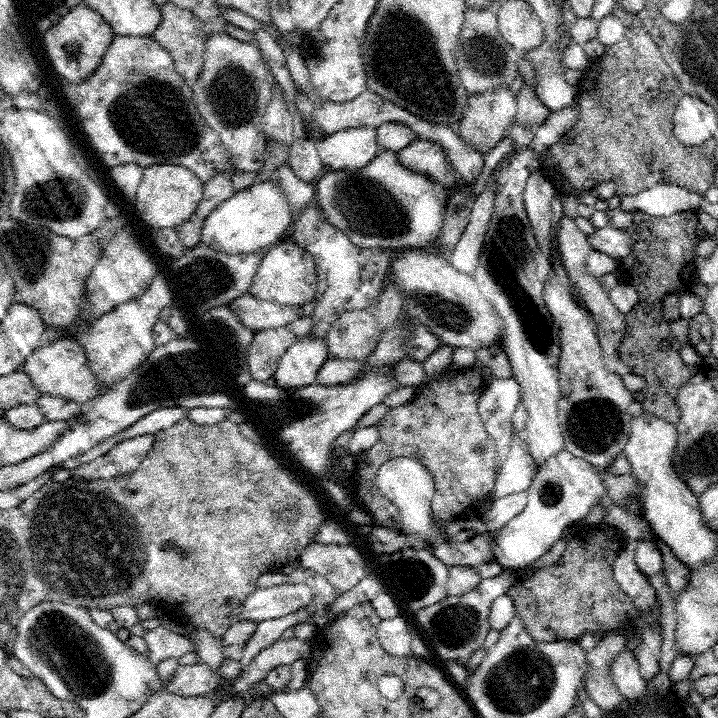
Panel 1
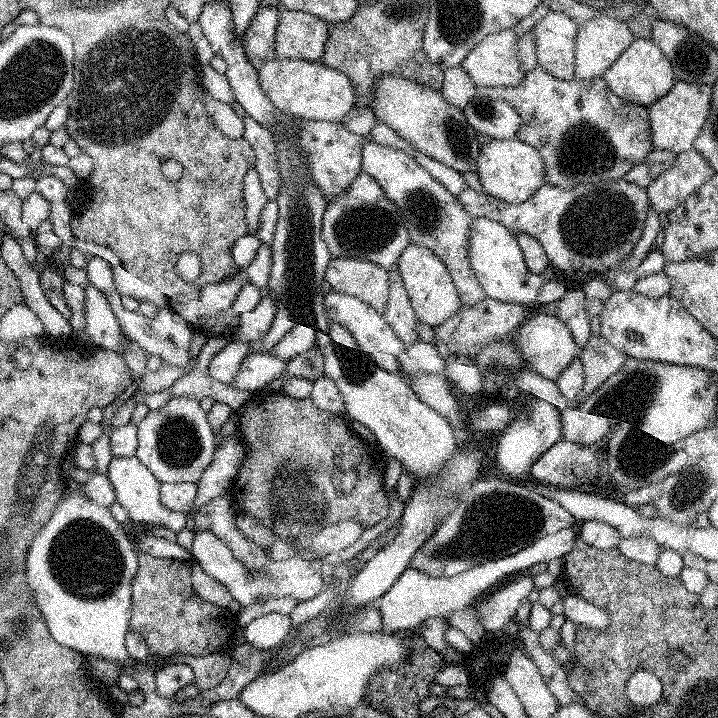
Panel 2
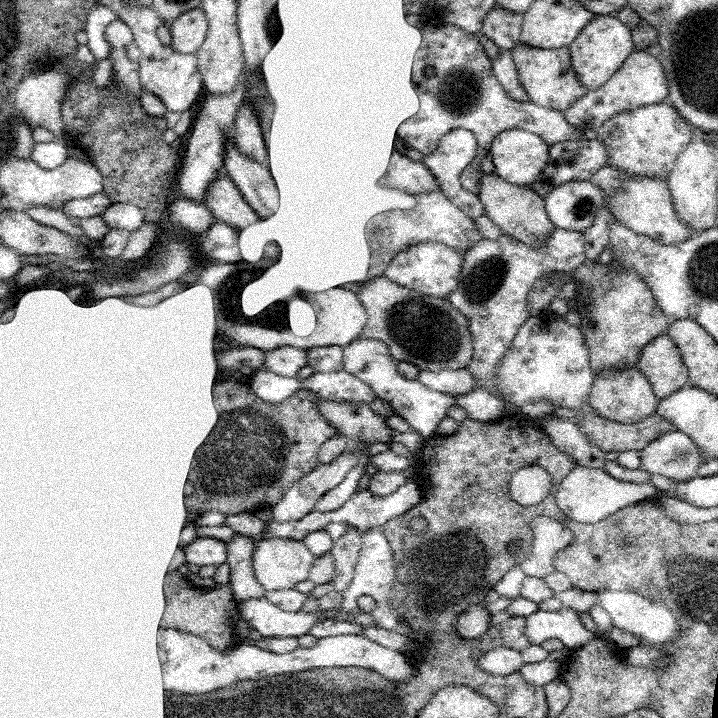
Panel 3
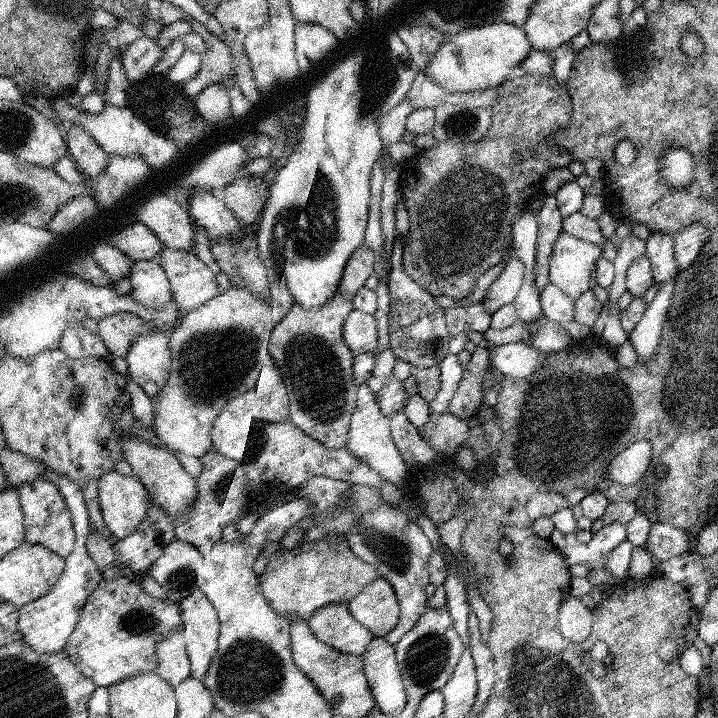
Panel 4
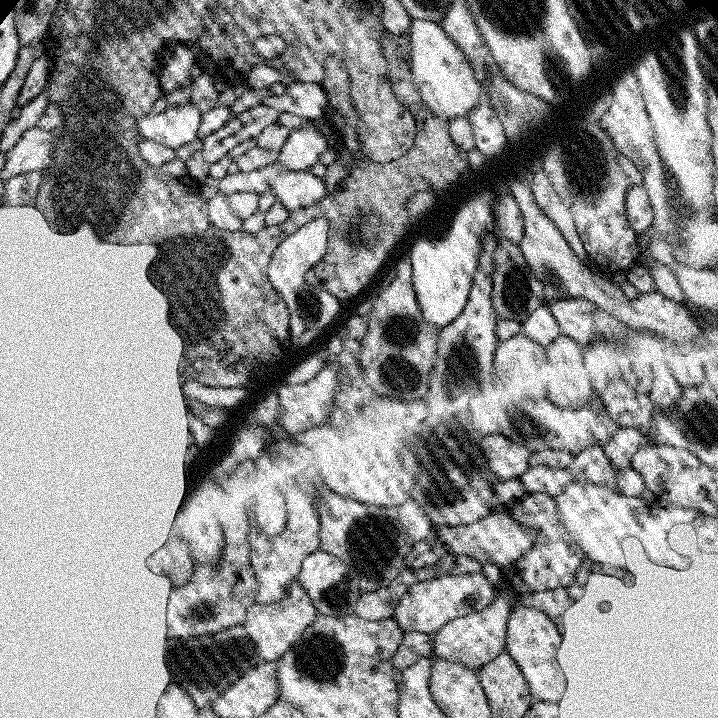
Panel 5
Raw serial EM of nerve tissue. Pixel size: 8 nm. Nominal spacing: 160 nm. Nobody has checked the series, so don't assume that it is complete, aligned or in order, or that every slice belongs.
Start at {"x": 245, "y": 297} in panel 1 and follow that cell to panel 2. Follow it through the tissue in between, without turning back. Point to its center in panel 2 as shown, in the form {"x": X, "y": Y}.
{"x": 399, "y": 314}

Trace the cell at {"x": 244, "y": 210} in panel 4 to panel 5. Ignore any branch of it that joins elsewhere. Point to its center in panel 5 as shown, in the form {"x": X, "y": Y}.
{"x": 509, "y": 225}

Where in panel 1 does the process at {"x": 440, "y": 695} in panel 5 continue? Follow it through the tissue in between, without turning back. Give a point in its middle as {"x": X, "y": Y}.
{"x": 75, "y": 46}

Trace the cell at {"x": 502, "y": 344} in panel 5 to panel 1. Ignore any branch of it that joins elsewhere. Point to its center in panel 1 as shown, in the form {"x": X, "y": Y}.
{"x": 422, "y": 157}

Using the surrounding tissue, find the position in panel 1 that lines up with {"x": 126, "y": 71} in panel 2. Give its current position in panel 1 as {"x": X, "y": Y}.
{"x": 75, "y": 543}

